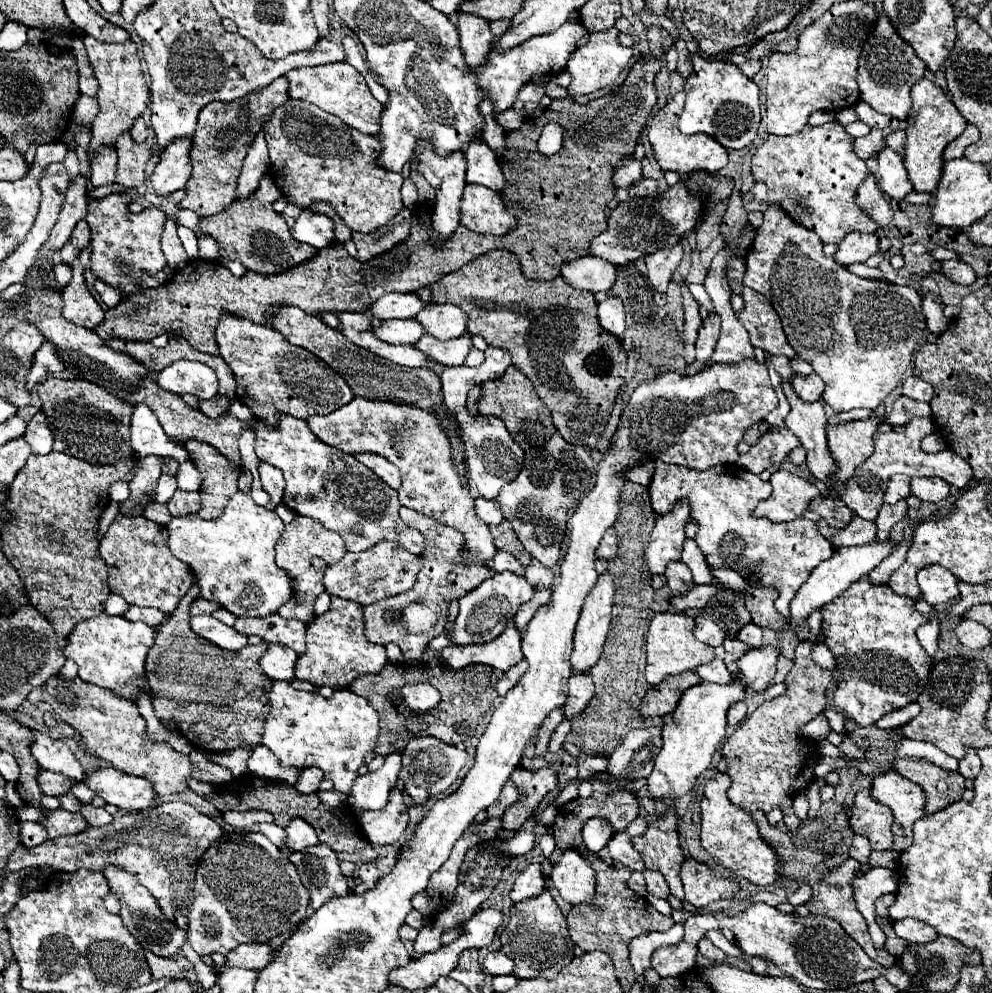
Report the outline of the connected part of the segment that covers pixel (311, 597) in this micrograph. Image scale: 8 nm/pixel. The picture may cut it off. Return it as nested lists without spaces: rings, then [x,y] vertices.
[[[294,514],[294,520],[290,524],[286,524],[278,544],[276,544],[276,566],[280,566],[290,578],[294,578],[292,584],[292,598],[288,600],[286,606],[280,608],[280,616],[284,618],[294,618],[294,620],[302,620],[306,624],[310,624],[314,620],[314,600],[324,592],[324,584],[322,584],[322,572],[318,572],[312,566],[312,558],[324,558],[328,562],[334,562],[342,556],[342,538],[336,532],[330,532],[328,528],[324,528],[324,524],[316,518],[310,516],[302,516],[302,514]]]

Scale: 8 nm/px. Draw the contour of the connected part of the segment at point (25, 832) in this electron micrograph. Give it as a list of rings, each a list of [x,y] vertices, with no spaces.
[[[22,822],[20,826],[20,840],[24,846],[28,848],[34,848],[34,846],[40,846],[40,842],[44,842],[48,838],[44,826],[36,824],[36,822]]]

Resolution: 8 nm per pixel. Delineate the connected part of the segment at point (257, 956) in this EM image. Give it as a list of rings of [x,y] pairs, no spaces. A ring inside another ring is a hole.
[[[240,944],[236,950],[228,952],[226,966],[238,966],[238,968],[250,968],[250,970],[262,970],[272,962],[276,954],[276,948],[270,944]]]

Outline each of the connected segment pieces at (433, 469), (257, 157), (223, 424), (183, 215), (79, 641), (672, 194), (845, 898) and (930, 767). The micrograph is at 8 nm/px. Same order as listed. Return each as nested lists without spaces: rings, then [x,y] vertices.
[[[356,396],[352,402],[328,416],[312,416],[308,426],[332,448],[352,456],[360,452],[374,452],[396,464],[404,482],[404,490],[398,492],[400,504],[432,516],[446,526],[458,528],[466,536],[466,556],[472,560],[492,562],[496,546],[492,542],[490,528],[474,514],[474,496],[464,482],[464,476],[454,466],[450,438],[434,412],[412,404],[366,400]]]
[[[260,132],[260,134],[256,134],[256,140],[250,146],[250,152],[244,160],[242,174],[240,174],[238,188],[236,188],[236,200],[246,200],[258,188],[260,178],[266,174],[268,166],[270,166],[268,148],[266,148],[266,140],[264,140],[264,132]]]
[[[144,378],[140,382],[140,388],[136,392],[132,392],[128,398],[126,398],[130,404],[140,404],[144,402],[154,414],[156,418],[160,420],[160,426],[164,428],[164,432],[170,436],[170,438],[176,438],[178,442],[186,442],[186,440],[198,440],[198,442],[206,442],[210,446],[214,446],[222,456],[226,456],[230,462],[236,462],[236,464],[242,464],[240,460],[240,450],[238,450],[238,438],[240,438],[240,432],[242,430],[252,430],[252,424],[250,422],[240,422],[236,420],[236,416],[232,416],[230,412],[220,416],[220,418],[208,418],[204,416],[200,410],[196,408],[190,408],[184,400],[180,400],[176,394],[168,394],[166,390],[160,390],[160,386],[156,386],[156,382],[152,378]]]
[[[180,210],[178,214],[176,214],[176,220],[178,220],[178,224],[180,226],[186,226],[186,228],[190,228],[190,230],[194,230],[196,234],[200,232],[200,214],[196,214],[194,210]]]
[[[110,592],[110,596],[104,602],[104,612],[106,614],[116,614],[116,616],[96,616],[92,620],[84,620],[76,624],[76,628],[70,634],[70,644],[66,646],[64,654],[66,658],[72,658],[80,668],[78,676],[84,682],[96,684],[100,688],[108,688],[114,694],[136,702],[140,692],[152,694],[148,682],[146,682],[146,672],[144,672],[144,660],[148,650],[154,646],[154,628],[144,624],[144,622],[128,622],[120,614],[128,610],[128,604],[120,594]]]
[[[676,182],[664,194],[652,198],[648,196],[622,202],[612,210],[608,228],[590,242],[592,254],[620,266],[654,254],[662,246],[674,246],[686,236],[686,232],[690,232],[698,224],[698,218],[702,218],[700,210],[702,202],[688,194],[684,182]]]
[[[848,858],[848,860],[842,862],[840,866],[832,868],[822,880],[818,880],[818,882],[812,886],[812,898],[806,902],[806,906],[808,906],[810,914],[822,914],[822,916],[834,918],[834,920],[848,932],[848,936],[854,938],[854,940],[862,946],[862,950],[864,950],[872,960],[876,960],[876,962],[882,964],[884,968],[890,968],[890,966],[896,964],[894,956],[890,956],[886,948],[876,948],[876,946],[874,946],[874,942],[870,940],[870,934],[868,934],[868,924],[866,924],[866,920],[864,920],[864,916],[856,910],[856,902],[854,902],[854,896],[852,896],[854,892],[852,892],[852,886],[850,886],[850,884],[852,884],[852,880],[856,878],[858,870],[860,870],[860,864],[858,864],[856,860],[852,860],[852,858]]]
[[[900,758],[892,764],[892,770],[920,784],[926,792],[926,814],[934,814],[944,806],[962,798],[964,776],[960,772],[948,772],[940,766],[920,758]]]

